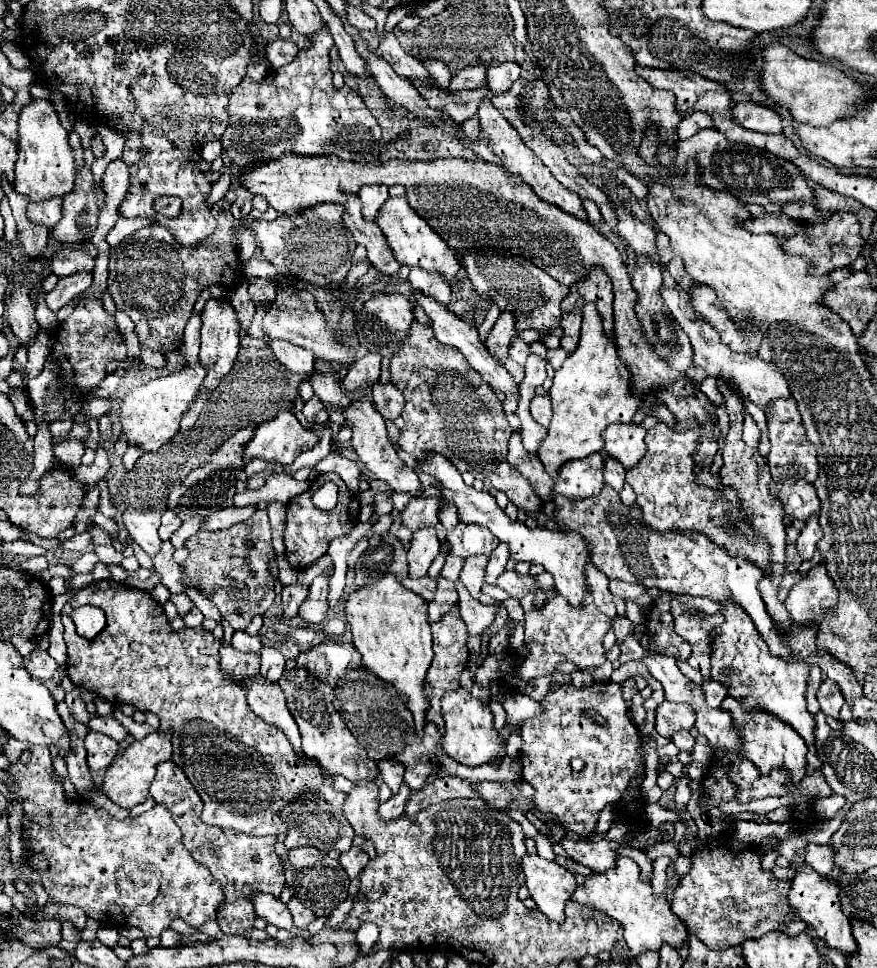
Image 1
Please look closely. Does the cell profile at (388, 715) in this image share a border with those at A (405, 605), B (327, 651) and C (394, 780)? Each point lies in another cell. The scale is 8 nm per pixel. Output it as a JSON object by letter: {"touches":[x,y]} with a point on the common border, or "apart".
{"A":{"touches":[405,697]},"B":{"touches":[345,673]},"C":{"touches":[396,761]}}

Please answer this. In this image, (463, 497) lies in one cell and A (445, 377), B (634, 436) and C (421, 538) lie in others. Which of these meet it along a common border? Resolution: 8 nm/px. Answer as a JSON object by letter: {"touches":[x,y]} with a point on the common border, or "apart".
{"A":{"touches":[441,455]},"B":"apart","C":"apart"}

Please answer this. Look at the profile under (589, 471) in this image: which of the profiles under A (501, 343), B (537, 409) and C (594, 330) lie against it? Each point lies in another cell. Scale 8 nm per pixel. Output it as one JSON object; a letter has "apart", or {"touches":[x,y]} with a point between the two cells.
{"A":"apart","B":"apart","C":{"touches":[574,459]}}

